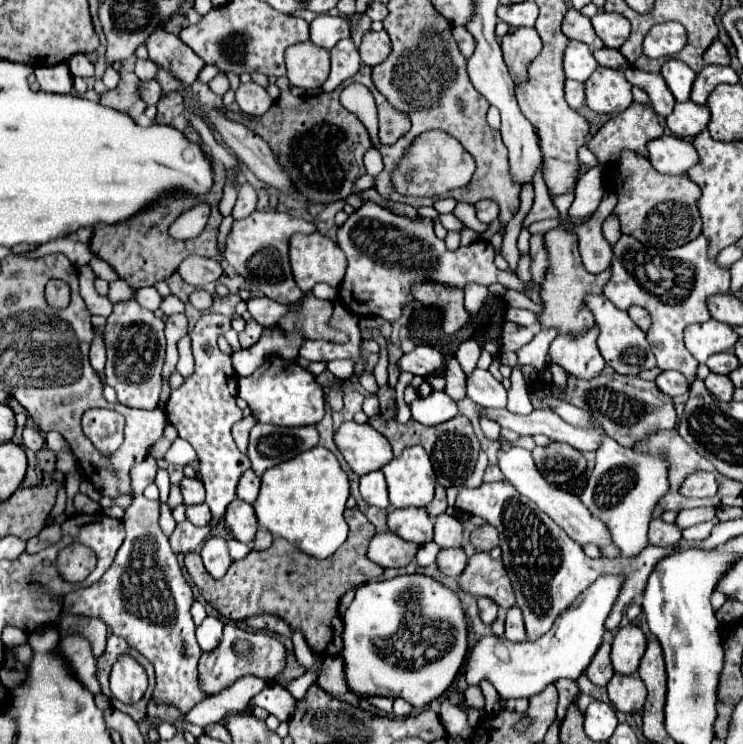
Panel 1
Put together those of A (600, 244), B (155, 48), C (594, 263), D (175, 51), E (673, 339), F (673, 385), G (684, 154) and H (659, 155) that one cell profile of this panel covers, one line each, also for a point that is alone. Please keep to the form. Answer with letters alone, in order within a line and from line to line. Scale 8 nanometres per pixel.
A C
B D
E
F
G H

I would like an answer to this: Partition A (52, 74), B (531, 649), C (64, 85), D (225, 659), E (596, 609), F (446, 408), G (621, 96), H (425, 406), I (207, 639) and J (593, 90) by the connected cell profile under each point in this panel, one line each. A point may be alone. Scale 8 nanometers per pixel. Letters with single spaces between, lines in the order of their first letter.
A C
B E
D
F H
G J
I

